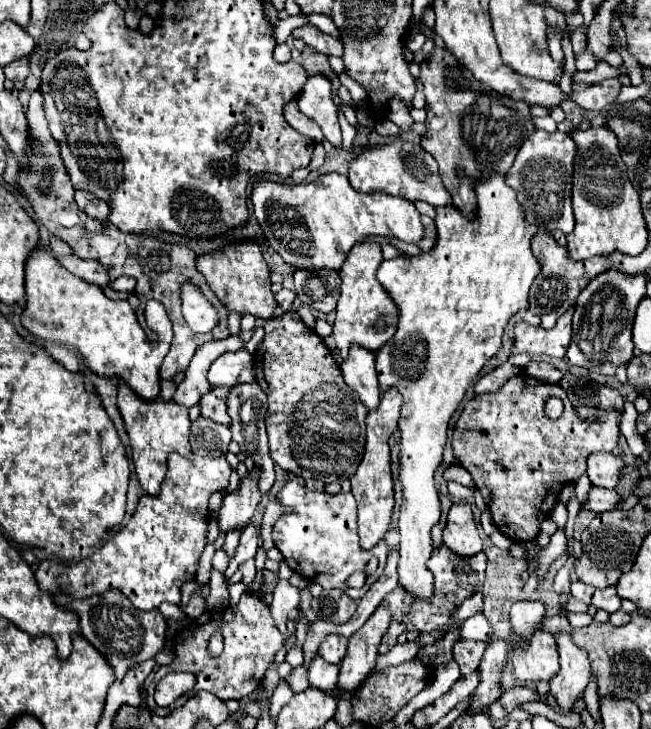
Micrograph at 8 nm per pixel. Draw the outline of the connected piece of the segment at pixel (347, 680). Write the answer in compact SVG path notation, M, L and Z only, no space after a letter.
M380 603L370 619L348 639L346 657L340 663L338 685L344 691L356 691L366 675L376 667L378 645L392 619L388 603Z

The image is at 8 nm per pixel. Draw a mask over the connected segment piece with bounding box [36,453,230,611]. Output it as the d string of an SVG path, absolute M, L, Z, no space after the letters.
M170 453L167 459L166 481L160 487L160 493L156 497L142 495L138 501L138 507L134 515L130 517L128 525L124 525L120 531L116 531L98 551L94 551L88 559L82 559L80 563L54 563L54 561L42 561L36 579L40 585L52 593L72 593L74 597L88 597L88 595L100 595L108 589L120 589L136 609L140 611L152 611L162 601L168 603L180 603L180 587L186 581L192 581L196 577L196 563L200 559L200 553L206 545L206 523L208 523L208 499L212 493L228 487L230 477L230 465L222 457L182 457L178 453Z

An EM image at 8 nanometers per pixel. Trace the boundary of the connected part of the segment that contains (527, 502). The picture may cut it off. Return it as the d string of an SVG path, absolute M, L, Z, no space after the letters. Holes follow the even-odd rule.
M514 375L496 393L474 395L462 409L454 433L452 447L458 463L470 471L478 491L490 507L498 531L506 533L514 541L530 541L538 535L540 523L548 517L558 501L558 493L568 481L576 481L586 473L586 459L596 451L612 451L620 437L620 419L624 411L604 411L602 419L582 419L576 407L570 403L566 391L560 385L538 381L530 375ZM548 397L560 397L564 401L564 413L558 421L550 421L544 415L544 401Z

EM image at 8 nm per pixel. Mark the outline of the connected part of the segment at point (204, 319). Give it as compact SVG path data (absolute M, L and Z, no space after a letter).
M190 281L182 285L182 315L196 333L208 333L218 325L216 307Z

